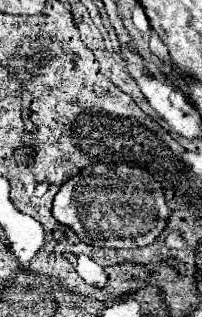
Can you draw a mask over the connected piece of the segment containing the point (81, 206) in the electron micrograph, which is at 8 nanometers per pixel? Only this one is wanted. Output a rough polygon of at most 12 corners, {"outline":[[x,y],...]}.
{"outline":[[142,168],[68,178],[52,216],[86,244],[152,244],[170,216]]}

